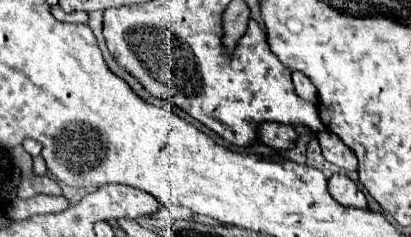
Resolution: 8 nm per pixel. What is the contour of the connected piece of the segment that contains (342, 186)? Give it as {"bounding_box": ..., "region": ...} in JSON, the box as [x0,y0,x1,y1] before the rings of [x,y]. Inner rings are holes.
{"bounding_box":[328,174,368,208],"region":[[[334,174],[328,180],[328,190],[332,194],[332,198],[336,202],[342,202],[344,206],[352,206],[352,208],[368,208],[366,204],[366,196],[364,192],[358,188],[358,184],[354,180],[350,180],[344,174]]]}

